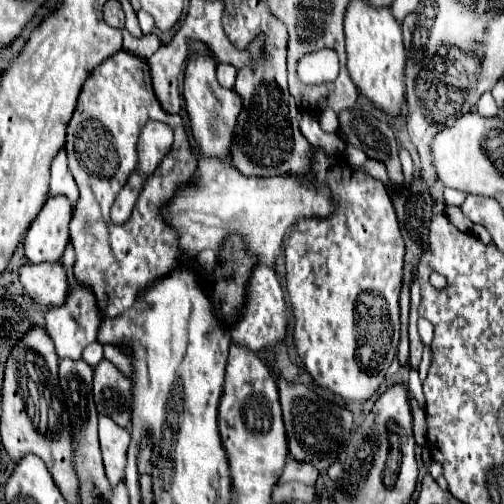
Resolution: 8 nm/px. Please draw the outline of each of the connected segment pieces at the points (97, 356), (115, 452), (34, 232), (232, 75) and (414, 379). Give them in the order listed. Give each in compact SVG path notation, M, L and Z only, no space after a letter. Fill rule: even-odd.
M92 343L84 349L82 353L82 359L90 365L90 367L96 367L100 361L102 361L102 345L100 343Z
M100 415L98 435L100 435L100 449L102 449L104 467L106 467L106 477L110 485L116 485L118 481L122 481L130 433L126 427L120 427L114 421L110 421L110 417Z
M48 197L42 211L24 235L24 255L30 263L58 261L68 243L72 203L66 197Z
M216 69L218 83L220 83L220 85L226 89L234 88L237 73L237 69Z
M411 370L408 388L411 390L414 398L416 399L418 406L421 409L425 408L426 400L422 389L422 382L419 378L418 371Z

